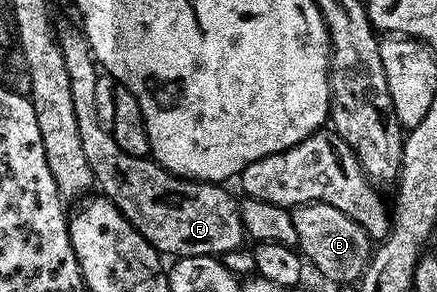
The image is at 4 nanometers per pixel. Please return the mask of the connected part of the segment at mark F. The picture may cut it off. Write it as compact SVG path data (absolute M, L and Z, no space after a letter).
M79 27L59 29L59 42L62 56L66 60L67 73L70 74L71 97L74 98L75 117L78 120L79 137L82 138L83 153L92 171L92 179L99 191L115 204L124 217L150 241L157 252L169 257L182 256L215 256L223 257L223 252L232 252L240 243L245 243L244 227L240 217L240 206L237 197L227 192L227 187L220 184L205 184L198 180L185 180L165 170L161 164L148 156L126 154L118 142L114 142L111 131L102 129L98 123L95 108L94 86L98 86L98 65L88 46L88 39Z

